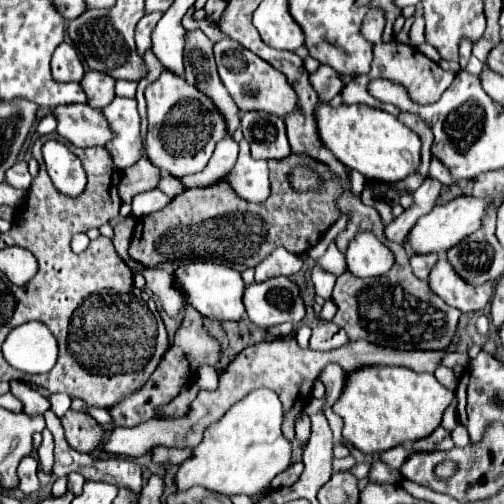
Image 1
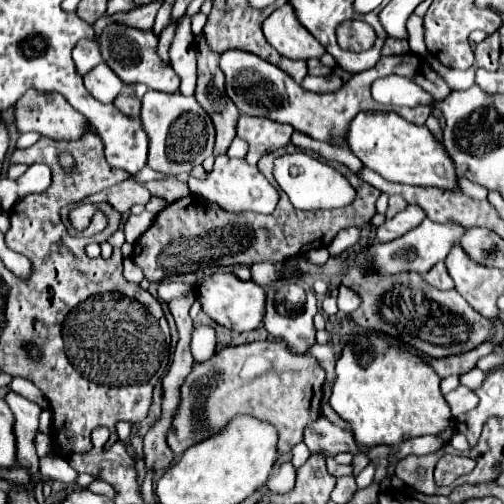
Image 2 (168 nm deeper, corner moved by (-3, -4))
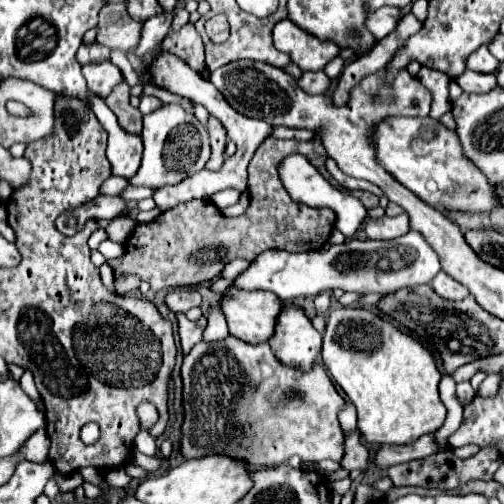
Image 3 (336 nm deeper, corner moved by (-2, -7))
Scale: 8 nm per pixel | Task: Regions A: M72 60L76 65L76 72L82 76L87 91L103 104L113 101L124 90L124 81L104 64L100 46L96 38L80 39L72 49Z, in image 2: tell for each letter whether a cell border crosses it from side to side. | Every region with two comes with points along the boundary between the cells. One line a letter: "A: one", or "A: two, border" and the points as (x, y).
A: two, border (103, 62), (100, 62), (82, 76)

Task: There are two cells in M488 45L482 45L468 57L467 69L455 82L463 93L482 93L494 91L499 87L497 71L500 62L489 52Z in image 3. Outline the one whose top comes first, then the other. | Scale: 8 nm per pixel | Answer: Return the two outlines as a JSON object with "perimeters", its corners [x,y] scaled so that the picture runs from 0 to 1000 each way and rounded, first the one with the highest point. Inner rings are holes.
{"perimeters":[[[[956,89],[929,113],[927,137],[954,145],[986,145],[992,123],[970,103],[968,89]]],[[[925,137],[903,159],[919,185],[964,187],[990,173],[986,145],[954,145],[937,137]]]]}

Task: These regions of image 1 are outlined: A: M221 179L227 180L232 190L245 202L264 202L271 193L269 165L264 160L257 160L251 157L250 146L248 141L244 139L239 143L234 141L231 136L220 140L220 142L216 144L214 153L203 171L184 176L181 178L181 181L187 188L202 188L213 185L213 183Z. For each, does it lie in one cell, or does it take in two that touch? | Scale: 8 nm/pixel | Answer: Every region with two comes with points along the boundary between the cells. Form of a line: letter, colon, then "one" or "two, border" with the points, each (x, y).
A: two, border (239, 143), (235, 162), (224, 178)

